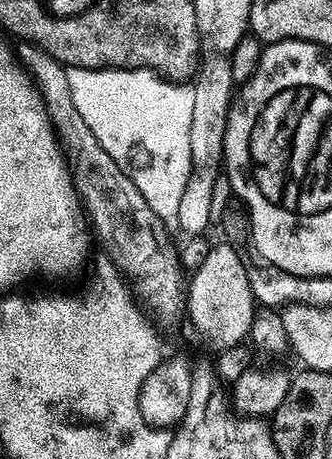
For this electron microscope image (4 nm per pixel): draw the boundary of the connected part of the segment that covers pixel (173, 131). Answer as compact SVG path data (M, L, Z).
M69 68L66 75L68 76L68 88L72 88L72 104L76 104L76 112L80 112L80 116L84 116L84 124L88 124L88 128L92 128L92 136L96 136L100 148L104 148L104 152L108 152L108 156L112 156L112 160L116 160L118 167L130 177L132 184L136 184L136 188L140 190L140 196L144 196L144 200L148 200L148 204L152 208L152 212L158 217L159 222L166 224L174 220L179 211L180 196L183 195L184 188L188 185L189 174L192 172L191 137L189 135L193 106L191 87L152 70L85 70L84 68Z

